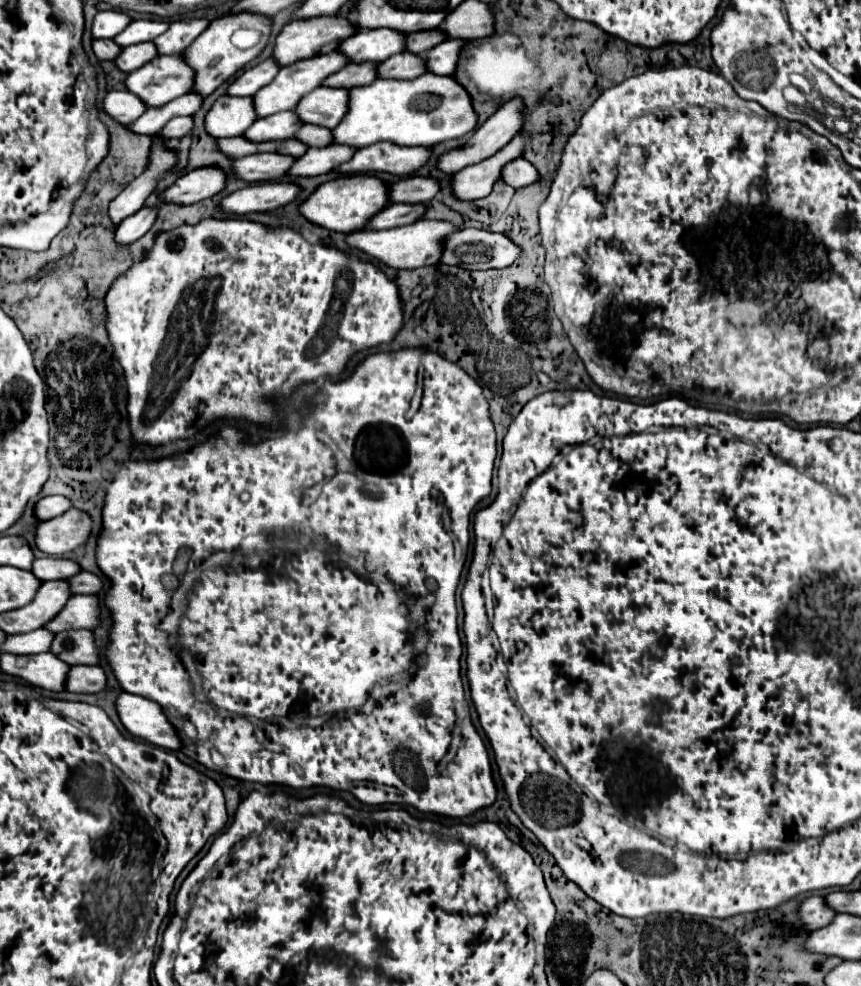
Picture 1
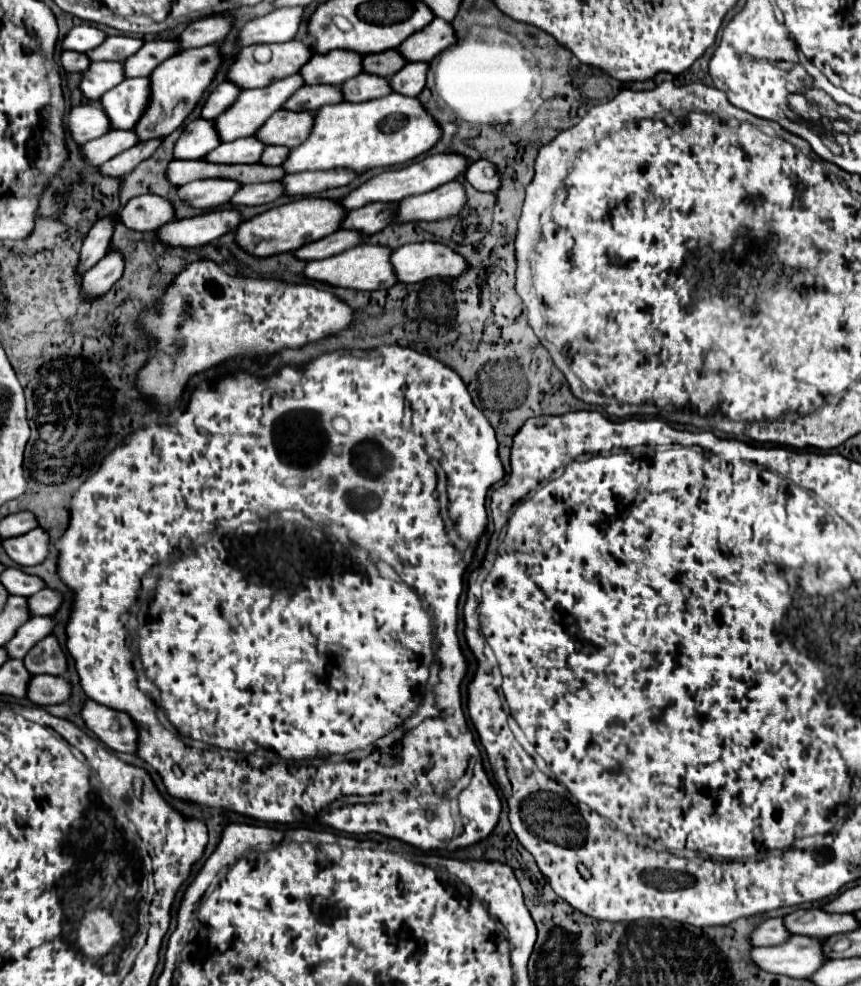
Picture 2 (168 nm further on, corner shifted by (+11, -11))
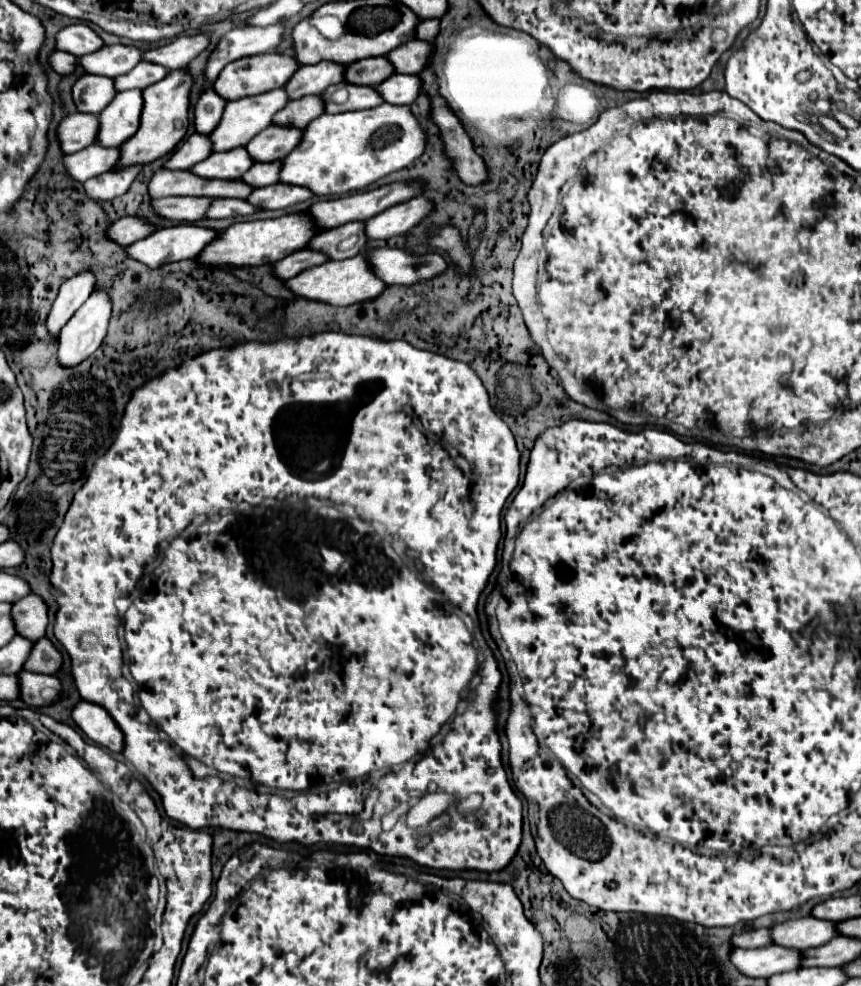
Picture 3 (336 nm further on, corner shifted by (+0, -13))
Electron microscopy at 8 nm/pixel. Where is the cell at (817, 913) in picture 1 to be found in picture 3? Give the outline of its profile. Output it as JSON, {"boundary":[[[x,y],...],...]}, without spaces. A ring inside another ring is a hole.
{"boundary":[[[760,928],[760,930],[752,930],[752,932],[744,932],[732,938],[732,944],[736,948],[760,948],[760,946],[770,946],[772,944],[772,936],[770,936],[770,928]]]}

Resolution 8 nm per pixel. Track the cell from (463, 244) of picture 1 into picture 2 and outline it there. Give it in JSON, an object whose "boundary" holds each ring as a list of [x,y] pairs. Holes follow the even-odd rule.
{"boundary":[[[435,242],[403,244],[391,252],[389,262],[397,272],[397,280],[405,284],[421,282],[433,276],[459,276],[467,270],[463,256]]]}

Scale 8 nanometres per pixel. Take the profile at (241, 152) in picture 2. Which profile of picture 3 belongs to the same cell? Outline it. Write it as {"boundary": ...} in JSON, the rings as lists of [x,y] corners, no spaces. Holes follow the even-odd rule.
{"boundary":[[[244,148],[214,152],[206,160],[192,166],[192,172],[202,178],[220,178],[220,180],[236,180],[254,164],[252,156]]]}

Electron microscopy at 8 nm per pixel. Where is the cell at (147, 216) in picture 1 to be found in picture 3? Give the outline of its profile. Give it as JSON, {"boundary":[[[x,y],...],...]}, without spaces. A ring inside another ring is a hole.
{"boundary":[[[96,288],[76,310],[58,336],[58,358],[62,366],[76,366],[102,344],[112,314],[112,300],[104,288]]]}

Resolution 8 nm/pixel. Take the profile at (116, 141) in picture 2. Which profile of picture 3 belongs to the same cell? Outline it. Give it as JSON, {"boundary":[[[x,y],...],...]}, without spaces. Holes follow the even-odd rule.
{"boundary":[[[92,144],[80,152],[64,156],[64,166],[72,178],[78,182],[86,182],[102,172],[112,170],[120,160],[120,148],[106,148],[100,144]]]}

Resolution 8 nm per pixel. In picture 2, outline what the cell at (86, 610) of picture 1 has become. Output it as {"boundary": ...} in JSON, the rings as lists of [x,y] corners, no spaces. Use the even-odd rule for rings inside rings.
{"boundary":[[[35,616],[35,618],[29,618],[13,636],[13,640],[9,640],[9,644],[5,644],[3,648],[9,652],[9,658],[23,658],[31,648],[33,644],[37,644],[41,638],[49,636],[51,630],[53,630],[55,622],[51,616]]]}

